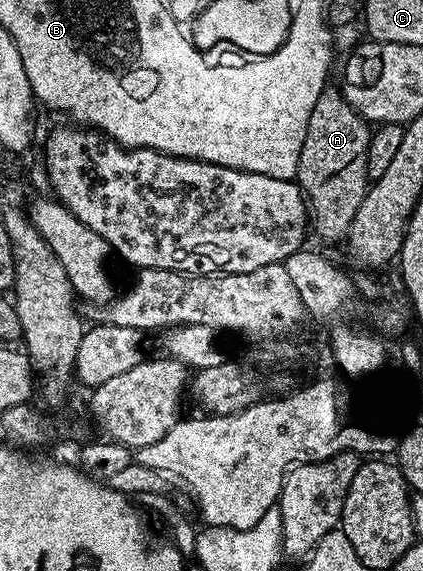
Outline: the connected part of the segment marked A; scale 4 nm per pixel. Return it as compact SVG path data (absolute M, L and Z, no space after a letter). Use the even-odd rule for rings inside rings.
M320 92L309 115L309 127L305 131L305 143L301 143L301 155L297 163L295 177L309 210L309 225L323 241L342 242L353 223L353 215L357 215L357 207L361 207L361 199L365 199L369 188L366 173L366 152L369 151L372 130L368 122L343 97L342 92Z

